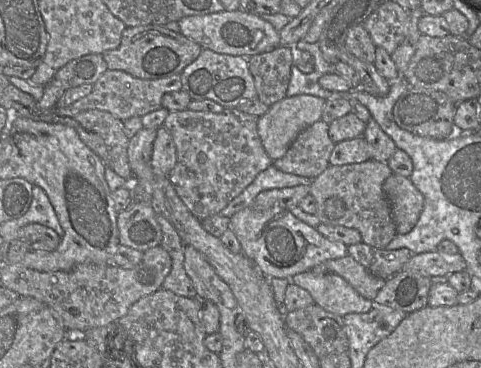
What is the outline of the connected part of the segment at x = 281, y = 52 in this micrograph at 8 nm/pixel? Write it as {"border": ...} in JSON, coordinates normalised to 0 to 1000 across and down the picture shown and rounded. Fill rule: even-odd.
{"border":[[[603,125],[520,152],[516,185],[528,215],[532,269],[561,291],[595,266],[609,174],[609,128]]]}

